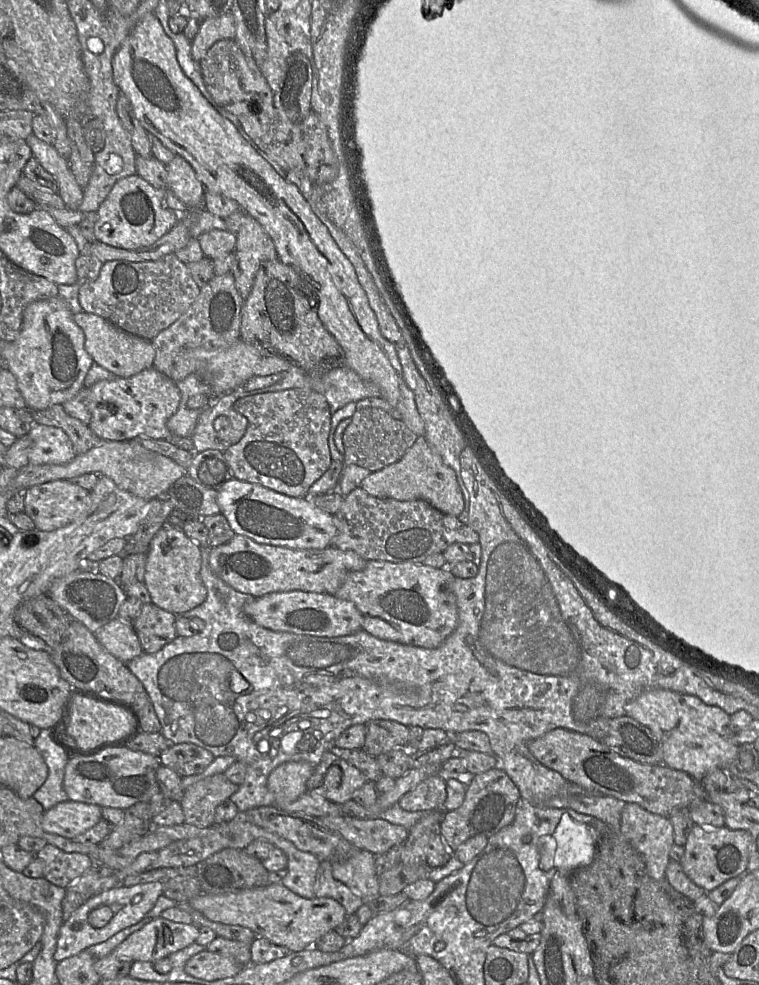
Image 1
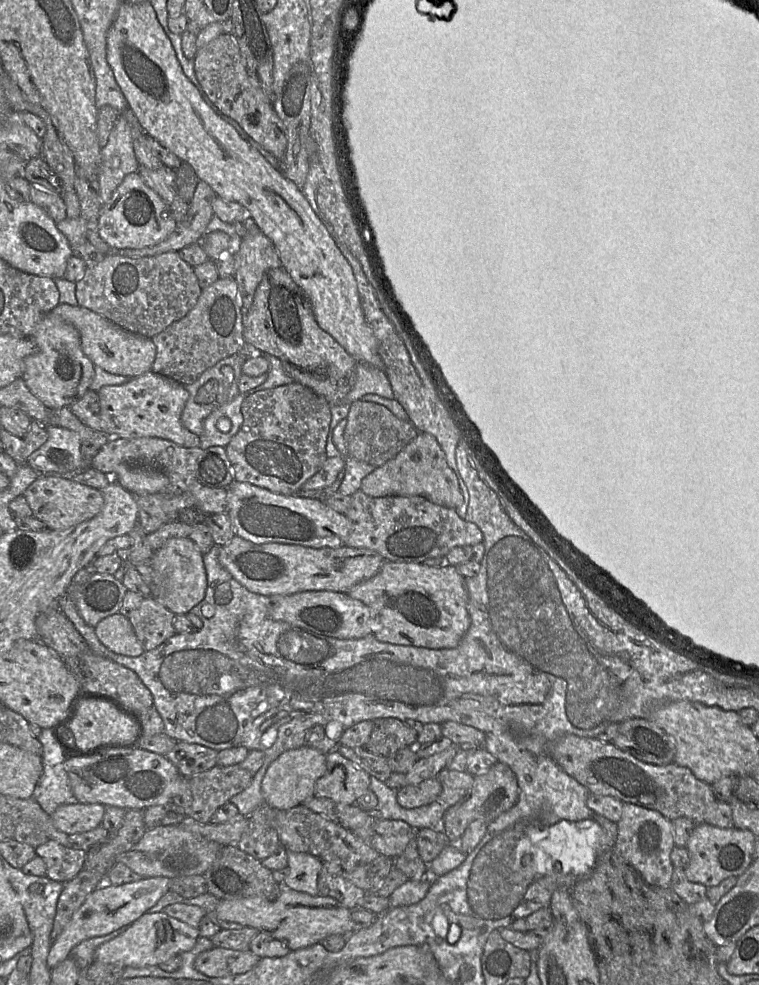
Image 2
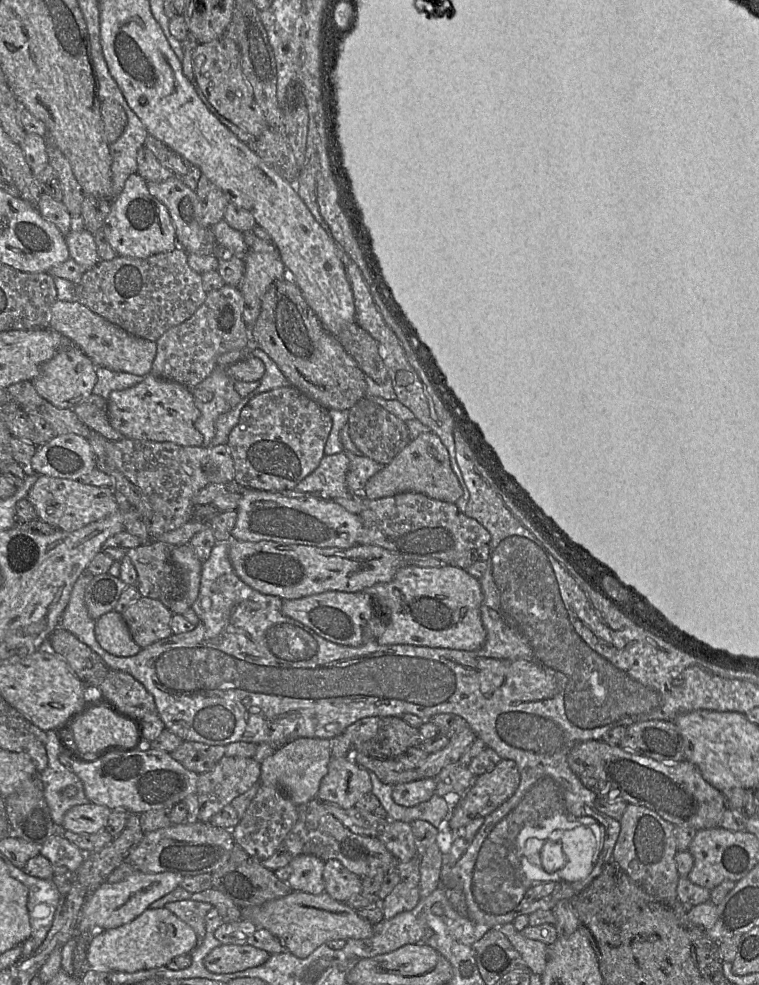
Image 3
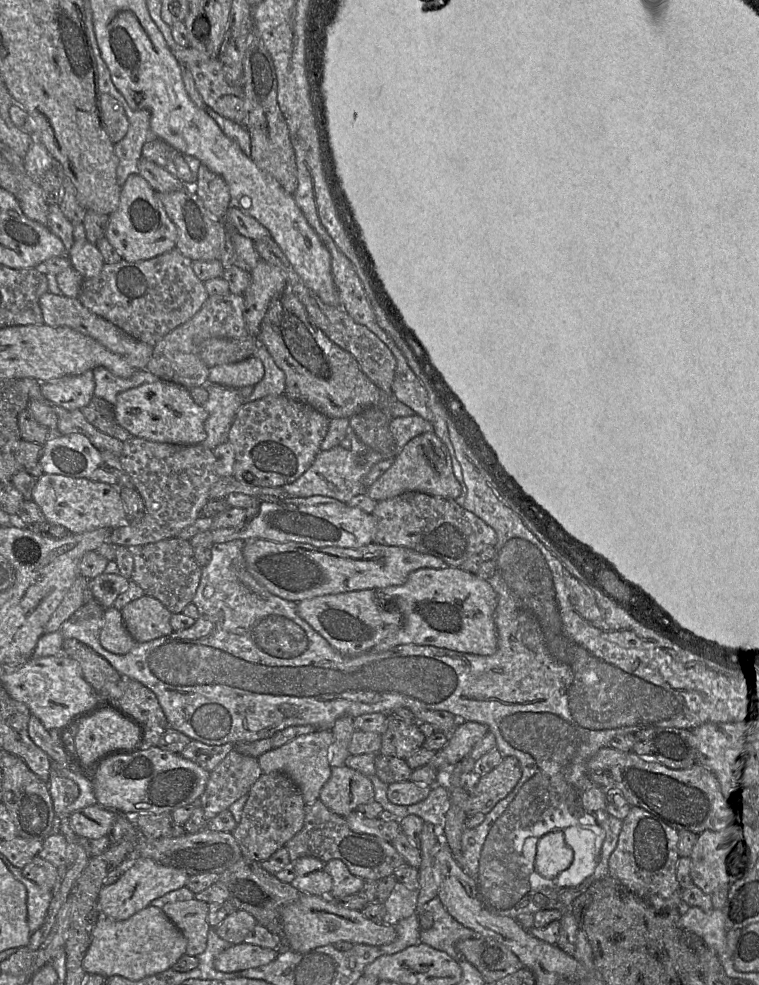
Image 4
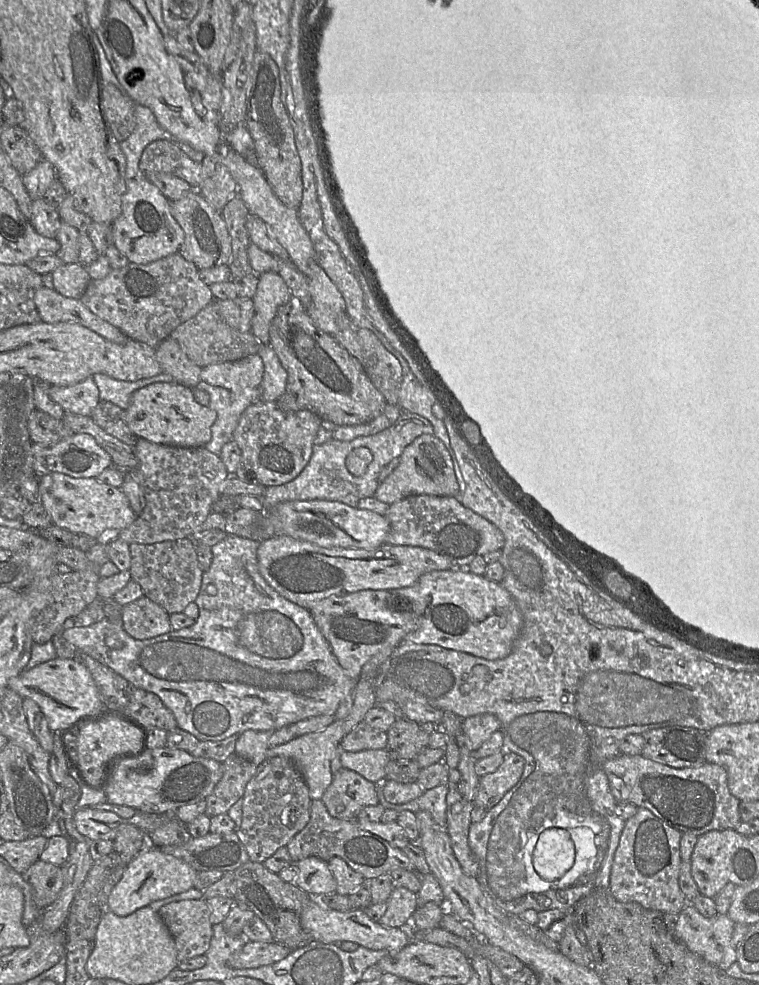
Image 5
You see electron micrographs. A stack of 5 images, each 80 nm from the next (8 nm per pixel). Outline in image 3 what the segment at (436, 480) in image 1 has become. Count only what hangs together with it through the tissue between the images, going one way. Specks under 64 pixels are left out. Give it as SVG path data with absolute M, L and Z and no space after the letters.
M435 433L420 434L410 441L389 464L367 481L361 494L365 499L376 500L403 492L422 493L450 503L455 503L462 496L462 489L450 465L448 451Z

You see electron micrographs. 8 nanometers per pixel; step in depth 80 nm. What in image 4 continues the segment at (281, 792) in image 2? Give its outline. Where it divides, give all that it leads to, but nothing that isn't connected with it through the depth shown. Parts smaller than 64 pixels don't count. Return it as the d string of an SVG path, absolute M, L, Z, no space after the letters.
M317 730L263 753L258 757L258 763L264 774L273 772L286 774L299 787L306 805L312 804L319 799L320 791L331 775L329 758L332 743L331 730Z

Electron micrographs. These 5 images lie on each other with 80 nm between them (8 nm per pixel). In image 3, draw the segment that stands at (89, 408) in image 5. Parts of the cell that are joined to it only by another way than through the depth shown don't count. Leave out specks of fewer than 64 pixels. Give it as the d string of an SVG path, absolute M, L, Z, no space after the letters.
M77 346L62 349L45 362L37 377L32 381L36 392L53 406L60 409L73 409L86 401L97 382L96 365Z

